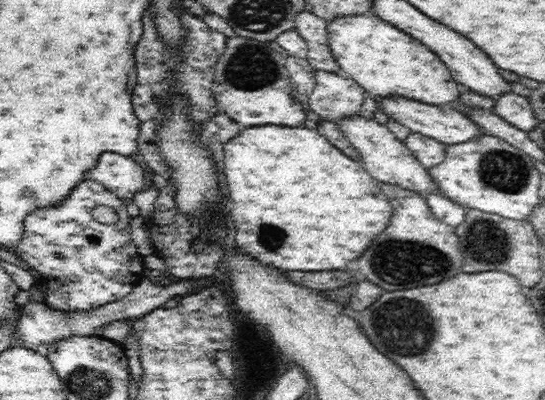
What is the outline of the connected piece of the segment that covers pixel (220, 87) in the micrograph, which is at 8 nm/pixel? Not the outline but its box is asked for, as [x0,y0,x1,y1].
[212,37,306,129]

